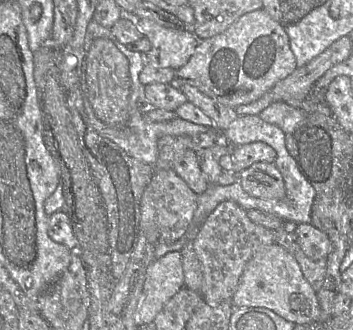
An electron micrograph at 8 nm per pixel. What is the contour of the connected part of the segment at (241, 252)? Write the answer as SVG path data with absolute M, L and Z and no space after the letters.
M224 201L195 233L193 246L203 274L200 294L212 307L218 306L221 302L231 301L249 260L258 250L275 243L274 232L254 223L247 212L234 201Z

